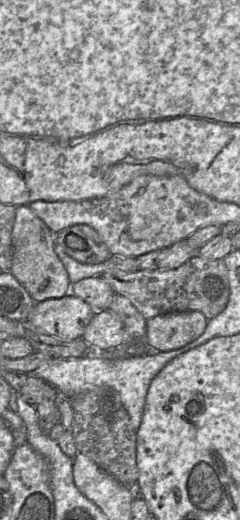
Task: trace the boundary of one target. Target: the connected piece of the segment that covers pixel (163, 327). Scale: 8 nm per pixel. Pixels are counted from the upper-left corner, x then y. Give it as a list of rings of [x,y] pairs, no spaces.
[[[184,311],[147,319],[147,340],[152,351],[172,351],[199,338],[208,319],[200,311]]]

